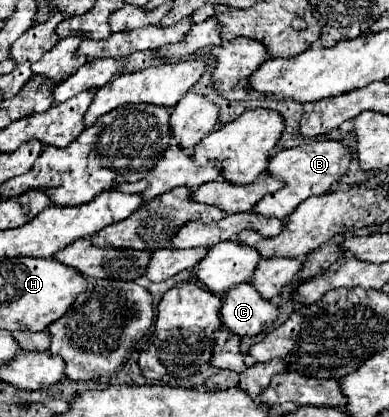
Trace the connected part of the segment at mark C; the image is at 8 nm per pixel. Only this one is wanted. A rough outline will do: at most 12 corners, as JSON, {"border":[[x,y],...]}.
{"border":[[251,284],[223,294],[221,322],[235,336],[255,336],[279,310]]}

